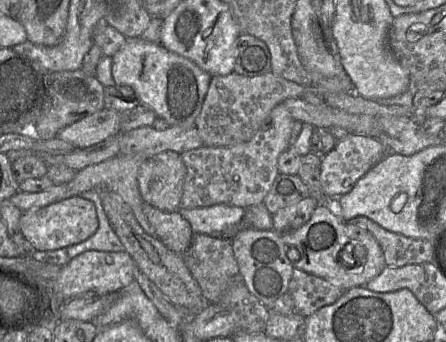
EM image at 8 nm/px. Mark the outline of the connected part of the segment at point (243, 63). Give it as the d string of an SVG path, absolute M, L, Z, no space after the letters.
M240 34L237 49L235 73L254 77L271 72L271 56L265 42L253 35Z

